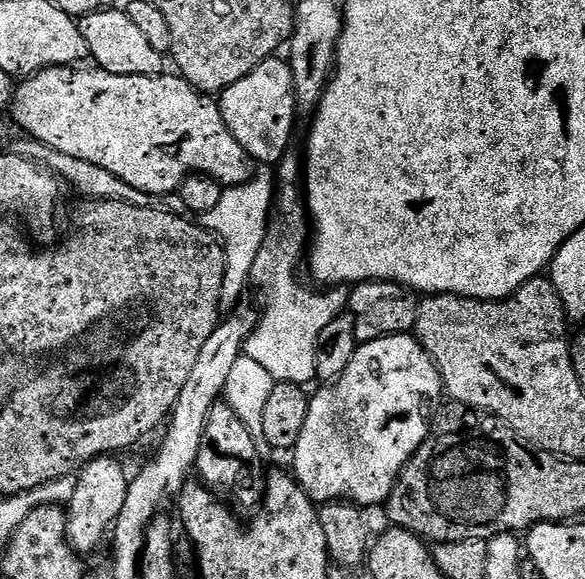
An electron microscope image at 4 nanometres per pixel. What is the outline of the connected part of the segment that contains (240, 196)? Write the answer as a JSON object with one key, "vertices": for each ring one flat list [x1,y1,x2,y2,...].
{"vertices":[[267,165,256,166,246,183,224,190,217,206,201,216,203,228,223,244,223,252,227,258,227,272,223,285,230,285,232,289,240,292,248,286,253,263,261,250,262,242,265,241,274,189,275,171]]}

